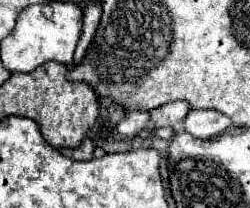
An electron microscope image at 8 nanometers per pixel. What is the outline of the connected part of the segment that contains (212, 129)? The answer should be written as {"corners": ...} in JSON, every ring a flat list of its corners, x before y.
{"corners":[[213,109,189,111,189,115,183,121,183,129,203,141,221,135,227,127,231,127,231,119,223,113,215,113]]}

